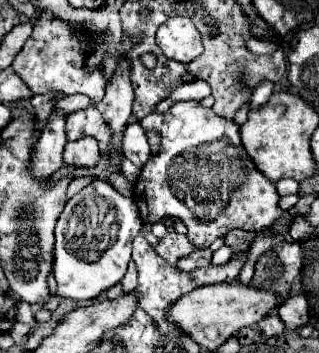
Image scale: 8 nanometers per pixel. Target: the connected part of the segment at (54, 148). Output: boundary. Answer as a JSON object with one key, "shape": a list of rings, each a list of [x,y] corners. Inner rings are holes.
{"shape":[[[53,110],[47,118],[41,138],[35,144],[35,152],[31,158],[31,170],[39,178],[49,178],[63,164],[61,156],[63,156],[63,148],[67,142],[67,136],[63,132],[65,118],[67,118],[65,114],[59,114]]]}

